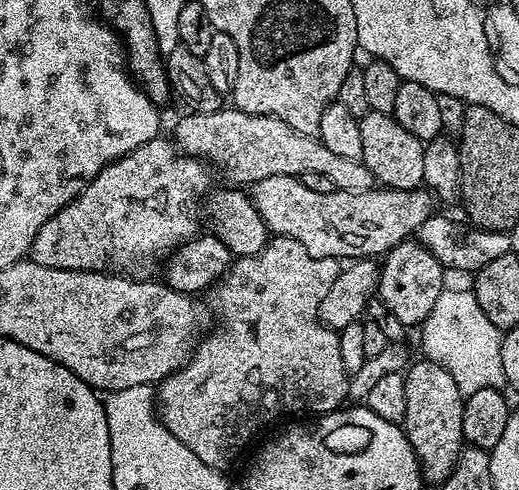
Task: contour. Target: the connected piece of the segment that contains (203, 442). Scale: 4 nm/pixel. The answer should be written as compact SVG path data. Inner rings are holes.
M274 235L261 248L261 251L255 255L237 256L225 273L222 274L222 278L214 284L212 290L209 292L209 295L211 294L210 303L214 306L214 311L218 314L222 327L216 328L206 340L203 338L195 346L186 364L180 370L173 371L172 374L163 379L156 387L156 410L158 418L162 420L162 424L166 426L168 433L172 433L172 437L176 437L184 445L188 445L188 449L192 449L192 453L196 453L196 457L200 457L200 461L204 461L204 465L226 469L226 466L245 449L246 442L265 423L270 423L273 419L280 418L281 415L290 415L293 411L315 411L315 416L321 417L328 411L339 410L347 402L350 394L350 375L344 369L344 360L340 357L338 332L334 328L326 326L318 318L320 305L324 301L324 296L327 295L332 281L336 281L339 270L339 260L329 259L328 257L316 257L312 253L308 253L308 249L304 249L304 245L300 245L300 241L296 241L292 237Z

